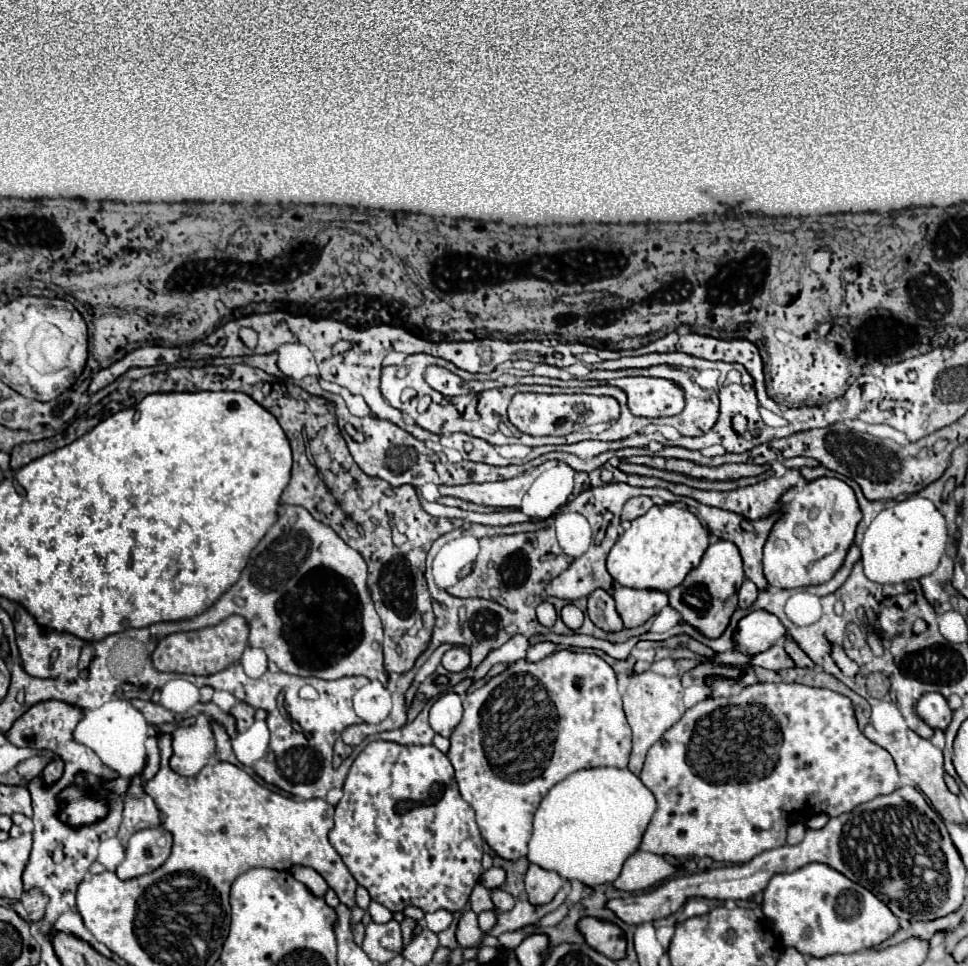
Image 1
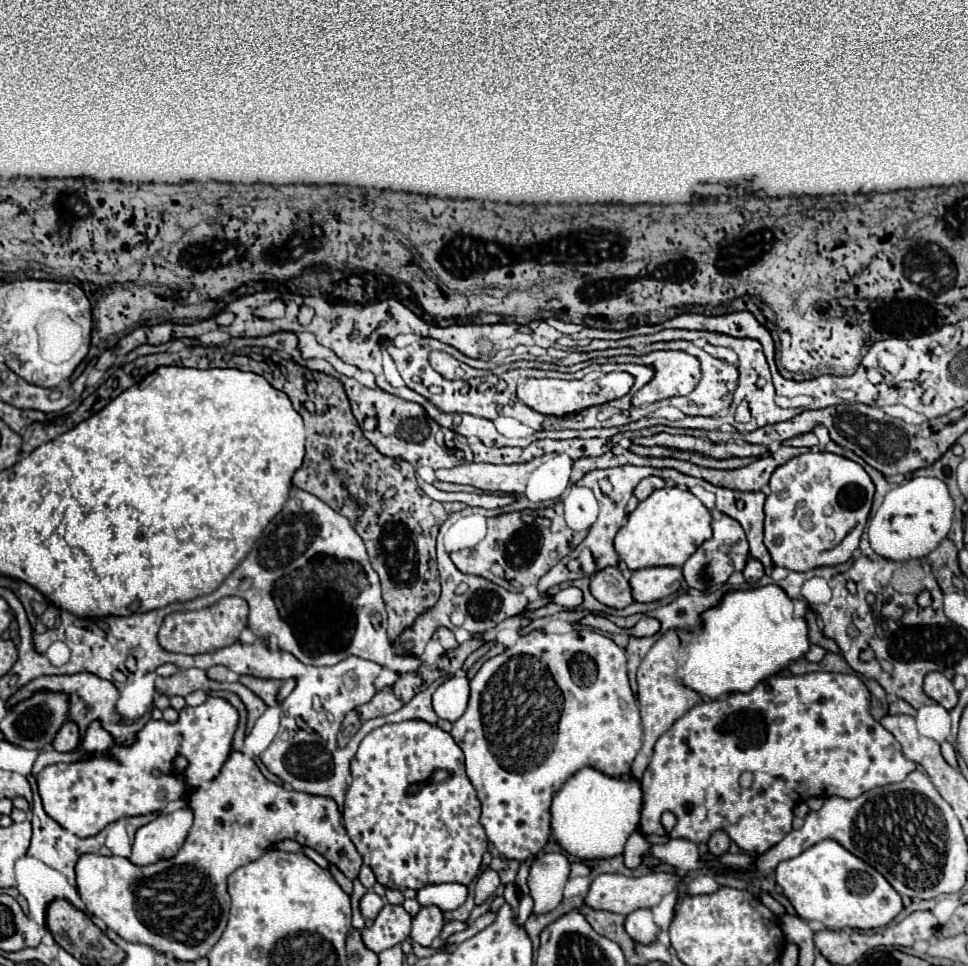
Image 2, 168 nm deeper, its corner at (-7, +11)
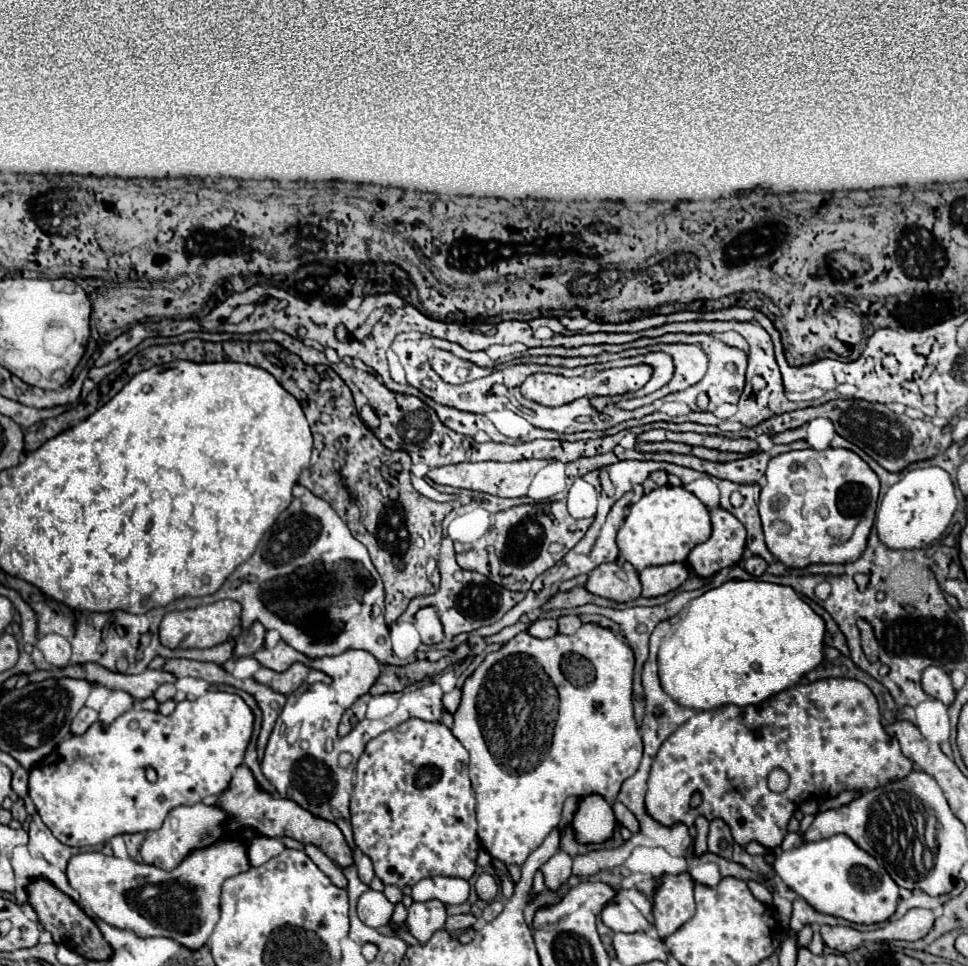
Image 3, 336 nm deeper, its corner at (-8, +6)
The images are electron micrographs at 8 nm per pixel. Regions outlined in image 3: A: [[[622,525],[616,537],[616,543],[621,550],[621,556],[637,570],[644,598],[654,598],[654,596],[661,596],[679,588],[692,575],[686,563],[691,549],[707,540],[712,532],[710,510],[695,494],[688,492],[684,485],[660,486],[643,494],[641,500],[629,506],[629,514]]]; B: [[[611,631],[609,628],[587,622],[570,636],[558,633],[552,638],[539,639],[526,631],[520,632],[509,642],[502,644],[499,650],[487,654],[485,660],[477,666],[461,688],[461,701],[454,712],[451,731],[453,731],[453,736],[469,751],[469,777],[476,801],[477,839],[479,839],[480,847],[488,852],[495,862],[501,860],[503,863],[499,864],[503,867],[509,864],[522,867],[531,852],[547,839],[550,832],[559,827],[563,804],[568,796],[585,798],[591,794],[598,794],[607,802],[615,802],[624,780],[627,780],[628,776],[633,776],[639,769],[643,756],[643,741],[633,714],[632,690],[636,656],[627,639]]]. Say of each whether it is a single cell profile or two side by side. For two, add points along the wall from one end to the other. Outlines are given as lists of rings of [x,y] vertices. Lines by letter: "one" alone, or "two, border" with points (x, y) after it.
A: two, border (685, 563), (683, 561), (672, 561), (660, 565), (649, 565), (638, 573)
B: one

